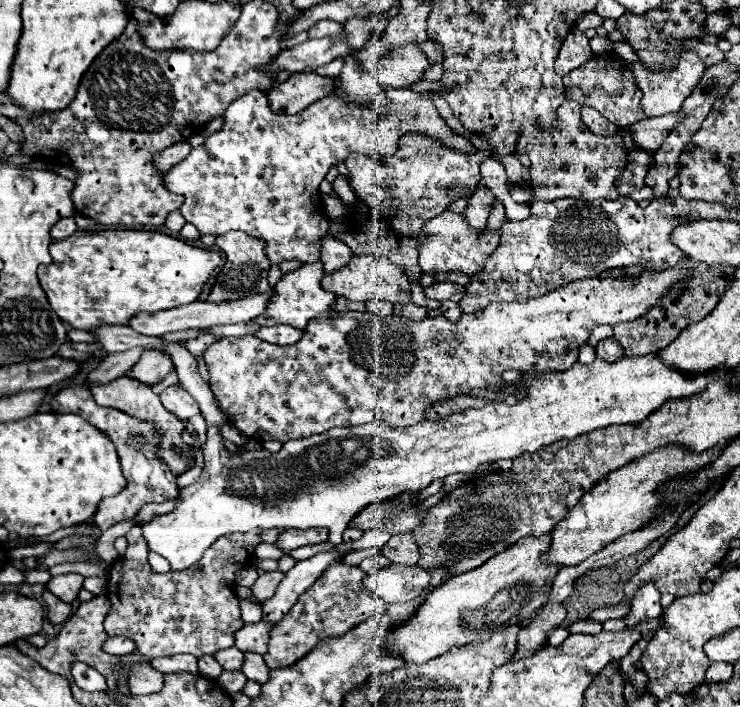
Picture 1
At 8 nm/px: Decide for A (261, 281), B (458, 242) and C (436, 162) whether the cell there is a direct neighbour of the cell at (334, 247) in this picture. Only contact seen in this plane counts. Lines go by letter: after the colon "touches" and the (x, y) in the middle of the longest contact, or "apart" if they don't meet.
A: apart
B: apart
C: touches (344, 243)

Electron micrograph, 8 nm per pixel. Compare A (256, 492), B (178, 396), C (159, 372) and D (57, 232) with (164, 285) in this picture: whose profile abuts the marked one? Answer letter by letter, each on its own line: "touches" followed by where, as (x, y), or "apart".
A: touches (111, 325)
B: apart
C: apart
D: touches (66, 237)

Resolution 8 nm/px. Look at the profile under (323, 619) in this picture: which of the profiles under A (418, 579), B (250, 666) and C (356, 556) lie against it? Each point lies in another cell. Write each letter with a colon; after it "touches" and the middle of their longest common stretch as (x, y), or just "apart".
A: touches (372, 591)
B: touches (265, 662)
C: touches (349, 564)

